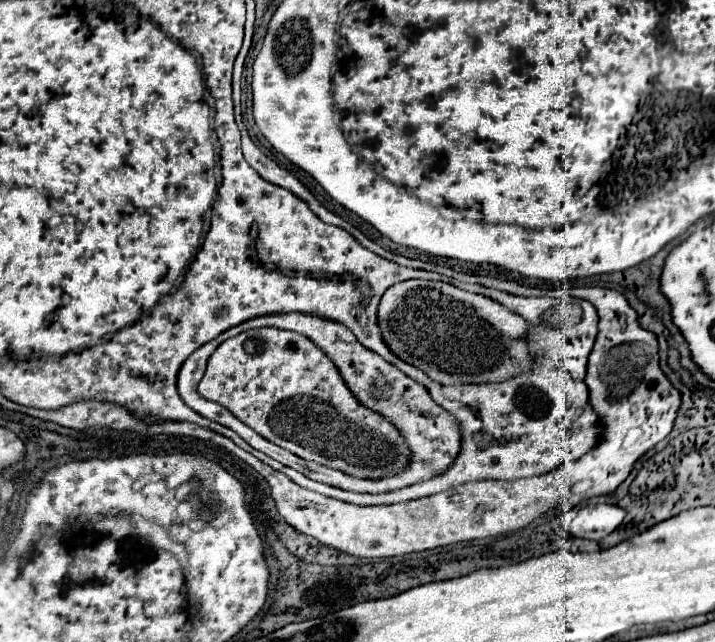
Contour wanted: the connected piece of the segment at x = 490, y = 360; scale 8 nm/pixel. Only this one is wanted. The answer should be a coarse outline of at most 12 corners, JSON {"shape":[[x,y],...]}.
{"shape":[[447,282],[379,304],[391,352],[441,384],[533,364],[529,324]]}

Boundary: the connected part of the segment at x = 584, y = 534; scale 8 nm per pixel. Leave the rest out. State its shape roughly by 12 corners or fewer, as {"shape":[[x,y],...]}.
{"shape":[[585,504],[569,522],[573,536],[601,540],[625,518],[615,504]]}

